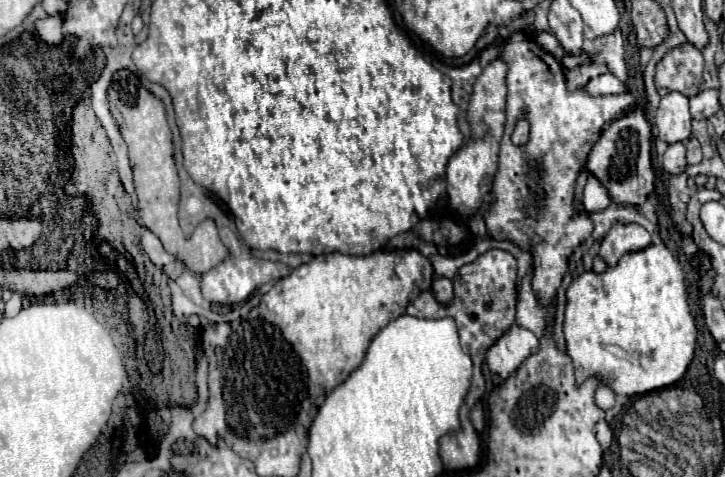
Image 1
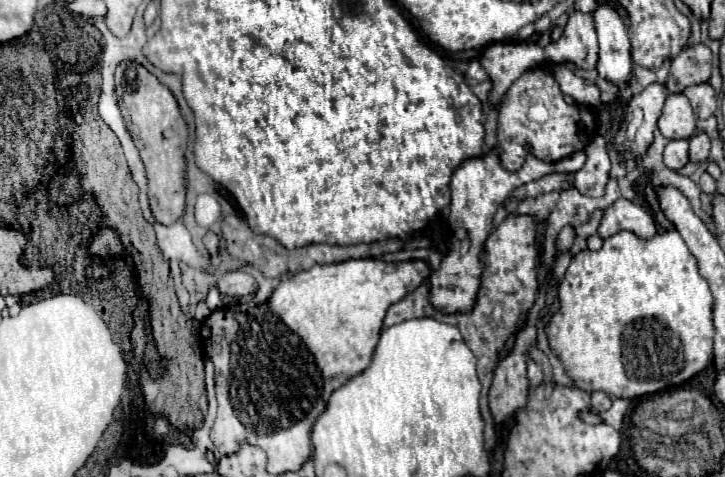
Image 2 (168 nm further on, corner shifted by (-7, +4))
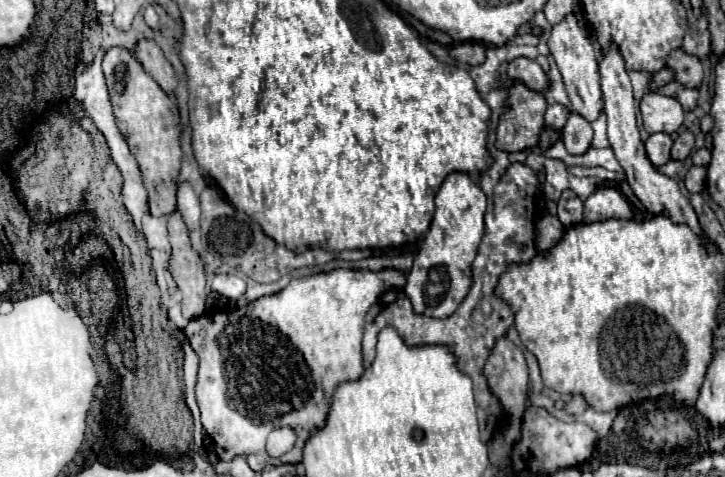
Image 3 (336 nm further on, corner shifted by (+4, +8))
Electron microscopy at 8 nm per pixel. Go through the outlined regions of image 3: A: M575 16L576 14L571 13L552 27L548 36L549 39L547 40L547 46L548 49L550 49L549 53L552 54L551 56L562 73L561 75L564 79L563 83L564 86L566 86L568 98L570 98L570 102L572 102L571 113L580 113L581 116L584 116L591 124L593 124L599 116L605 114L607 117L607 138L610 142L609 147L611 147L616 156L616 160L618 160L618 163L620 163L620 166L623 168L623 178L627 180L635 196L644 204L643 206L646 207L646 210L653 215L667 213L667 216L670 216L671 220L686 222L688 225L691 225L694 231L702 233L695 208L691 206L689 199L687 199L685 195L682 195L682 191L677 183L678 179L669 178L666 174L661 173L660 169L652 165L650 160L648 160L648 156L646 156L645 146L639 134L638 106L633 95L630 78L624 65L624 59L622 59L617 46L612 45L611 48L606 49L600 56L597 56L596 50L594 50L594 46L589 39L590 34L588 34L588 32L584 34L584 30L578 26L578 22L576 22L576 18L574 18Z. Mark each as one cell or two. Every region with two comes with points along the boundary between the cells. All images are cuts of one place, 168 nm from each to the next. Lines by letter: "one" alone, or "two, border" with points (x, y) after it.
A: two, border (598, 56), (597, 70), (603, 97), (604, 113)

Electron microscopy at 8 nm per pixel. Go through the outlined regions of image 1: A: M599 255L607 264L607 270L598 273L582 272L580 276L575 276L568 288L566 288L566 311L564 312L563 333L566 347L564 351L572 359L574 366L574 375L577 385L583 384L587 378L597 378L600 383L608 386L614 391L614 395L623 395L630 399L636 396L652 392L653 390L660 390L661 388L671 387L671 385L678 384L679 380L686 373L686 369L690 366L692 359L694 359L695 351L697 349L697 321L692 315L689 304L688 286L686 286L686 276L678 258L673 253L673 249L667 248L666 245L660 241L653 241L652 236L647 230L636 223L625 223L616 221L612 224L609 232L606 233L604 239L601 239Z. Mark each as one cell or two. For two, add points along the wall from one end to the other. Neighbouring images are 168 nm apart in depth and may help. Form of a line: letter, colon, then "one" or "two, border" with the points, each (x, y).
A: two, border (652, 240), (646, 247), (627, 251), (613, 265), (607, 266)

